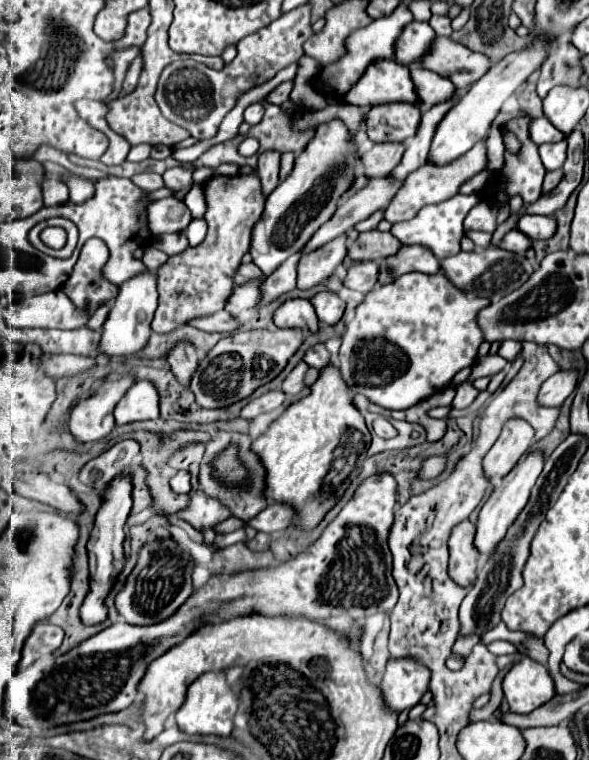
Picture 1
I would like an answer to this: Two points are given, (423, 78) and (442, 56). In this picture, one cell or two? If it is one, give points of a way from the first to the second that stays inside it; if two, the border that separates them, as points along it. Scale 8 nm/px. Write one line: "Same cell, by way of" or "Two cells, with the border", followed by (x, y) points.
Two cells, with the border (420, 65), (425, 69), (435, 71), (435, 73), (442, 75), (444, 78), (450, 79), (453, 82), (453, 85), (455, 85), (457, 93)

